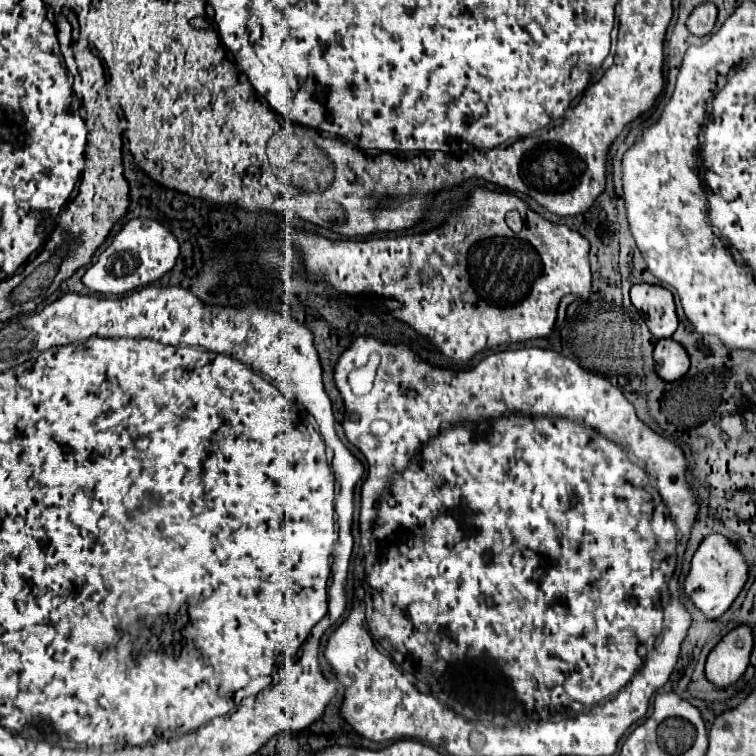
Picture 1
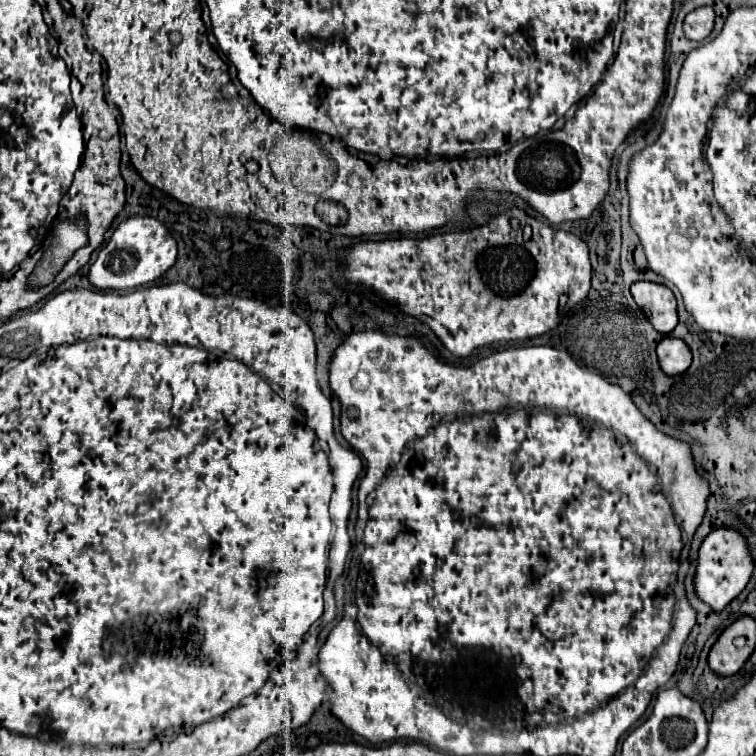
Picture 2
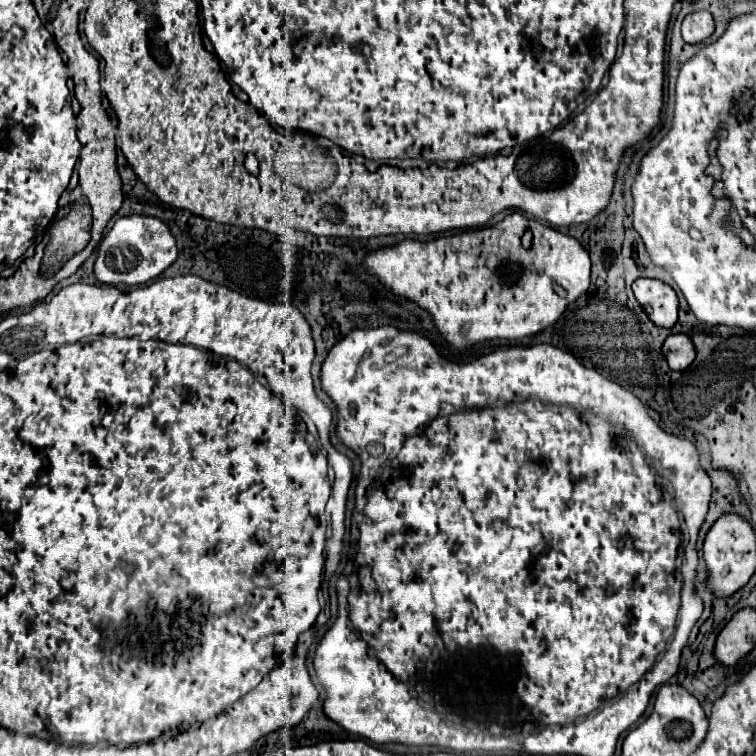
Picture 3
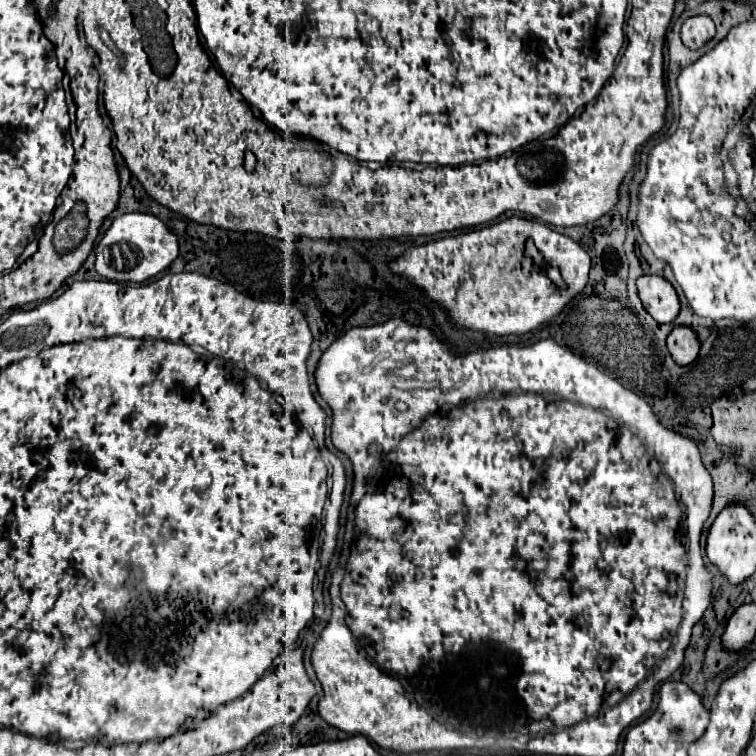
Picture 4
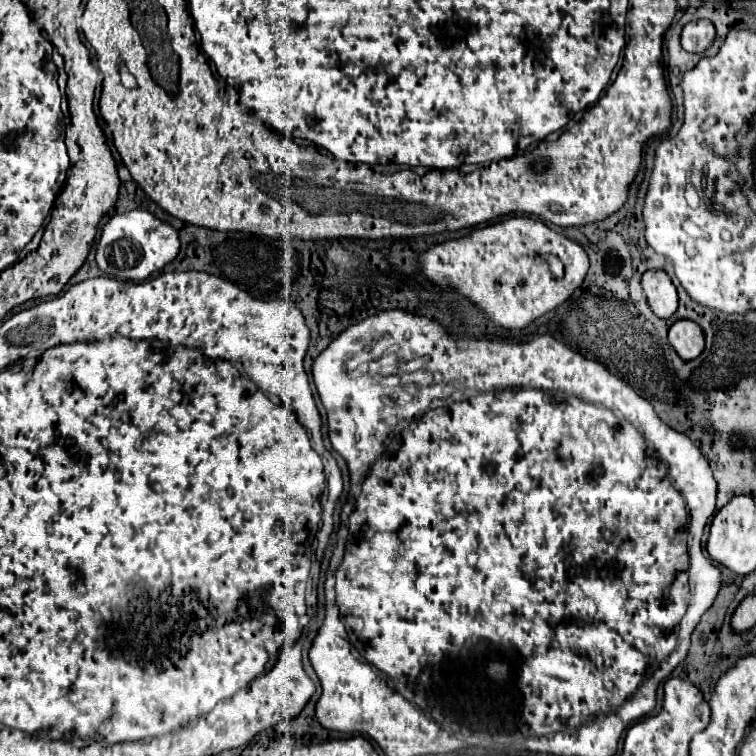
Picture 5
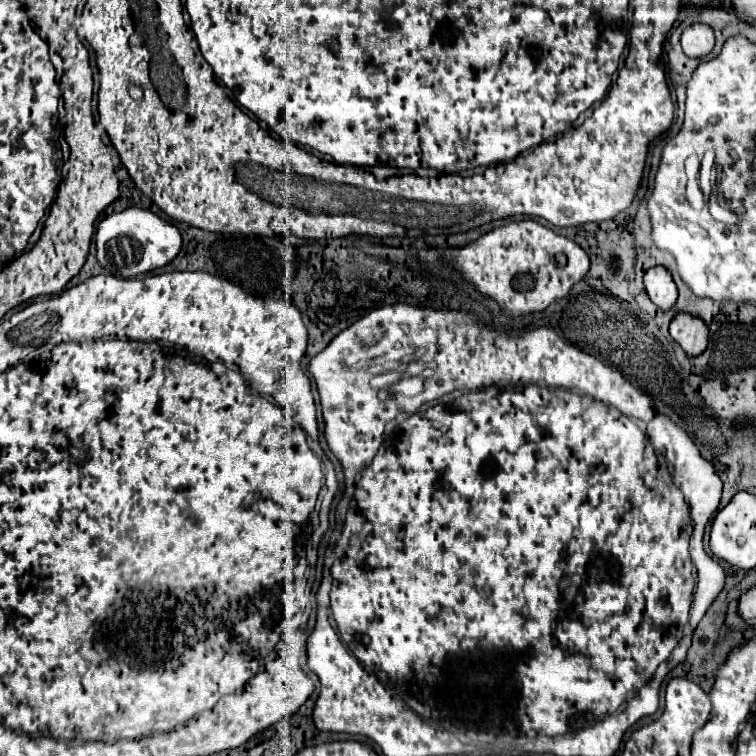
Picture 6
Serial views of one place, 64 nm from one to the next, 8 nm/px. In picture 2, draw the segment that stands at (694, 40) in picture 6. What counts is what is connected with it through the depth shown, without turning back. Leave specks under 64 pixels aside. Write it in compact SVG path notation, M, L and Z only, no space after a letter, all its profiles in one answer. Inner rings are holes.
M710 6L696 8L684 20L684 34L692 40L704 40L714 28L714 10Z

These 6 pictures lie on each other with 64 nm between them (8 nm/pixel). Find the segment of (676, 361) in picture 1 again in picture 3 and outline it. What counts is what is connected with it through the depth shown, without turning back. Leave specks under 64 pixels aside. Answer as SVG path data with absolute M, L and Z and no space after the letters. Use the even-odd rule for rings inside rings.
M672 334L672 336L668 336L664 340L662 354L664 354L670 370L676 370L676 372L686 370L692 364L694 356L696 356L690 338L684 336L684 334Z

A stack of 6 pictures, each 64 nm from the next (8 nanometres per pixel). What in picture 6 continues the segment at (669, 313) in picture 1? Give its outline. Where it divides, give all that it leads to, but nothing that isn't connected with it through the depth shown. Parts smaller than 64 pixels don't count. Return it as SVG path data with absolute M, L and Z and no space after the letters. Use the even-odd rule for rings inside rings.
M654 266L644 274L644 288L646 288L650 300L660 310L666 312L676 304L676 298L678 298L676 284L664 266Z

